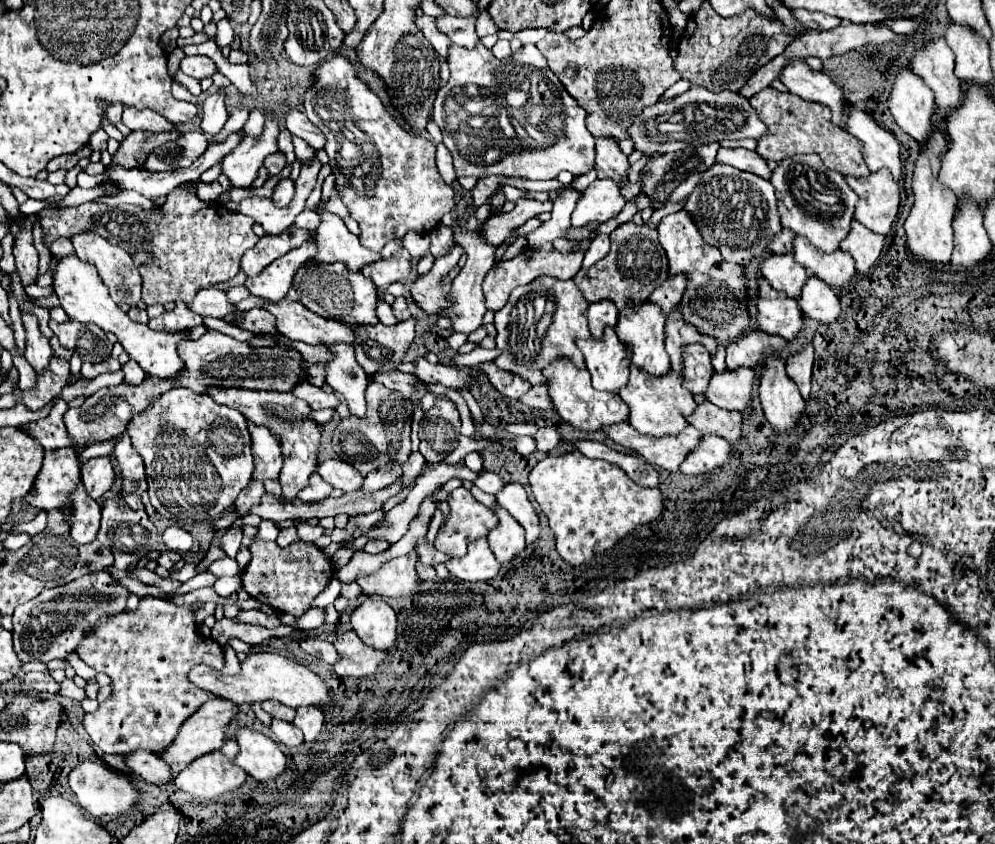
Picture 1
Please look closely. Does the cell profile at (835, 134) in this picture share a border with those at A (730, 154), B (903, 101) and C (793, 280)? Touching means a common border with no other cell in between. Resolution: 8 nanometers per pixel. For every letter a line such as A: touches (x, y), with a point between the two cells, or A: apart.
A: touches (760, 156)
B: apart
C: apart

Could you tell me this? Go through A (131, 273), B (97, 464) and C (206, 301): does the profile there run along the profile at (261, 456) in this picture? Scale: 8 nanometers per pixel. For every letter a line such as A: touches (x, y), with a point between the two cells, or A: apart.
A: apart
B: apart
C: apart

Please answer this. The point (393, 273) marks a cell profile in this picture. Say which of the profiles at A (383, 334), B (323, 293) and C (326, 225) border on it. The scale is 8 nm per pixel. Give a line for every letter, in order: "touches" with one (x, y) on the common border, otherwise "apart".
A: apart
B: touches (369, 279)
C: touches (370, 263)

